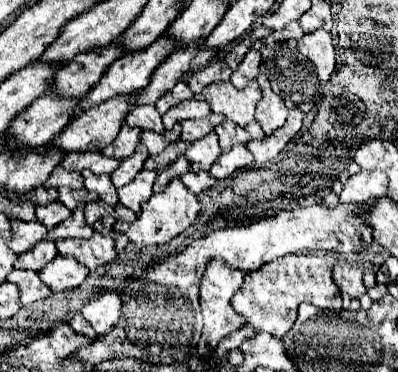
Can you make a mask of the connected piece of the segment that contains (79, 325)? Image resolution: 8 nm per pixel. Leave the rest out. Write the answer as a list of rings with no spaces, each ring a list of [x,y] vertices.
[[[75,315],[75,317],[69,321],[69,325],[71,325],[77,333],[81,333],[81,335],[85,335],[85,337],[89,337],[89,339],[95,339],[95,337],[97,337],[97,333],[89,327],[89,323],[87,323],[81,315]]]

